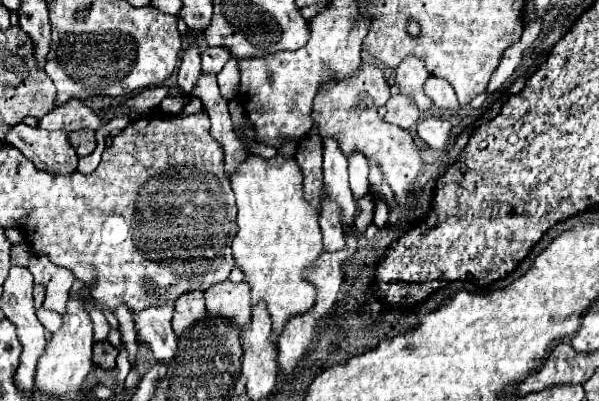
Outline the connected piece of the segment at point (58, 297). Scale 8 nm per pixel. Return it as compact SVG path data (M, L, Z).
M30 253L30 267L34 275L36 285L44 285L46 289L46 299L44 299L44 309L52 309L58 313L66 313L68 305L68 295L70 287L76 281L74 273L54 265L48 255L34 255Z

